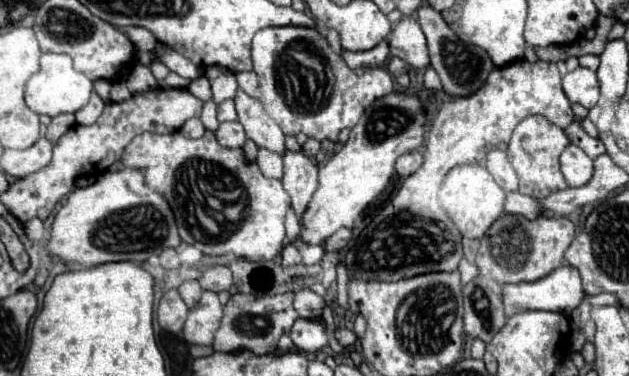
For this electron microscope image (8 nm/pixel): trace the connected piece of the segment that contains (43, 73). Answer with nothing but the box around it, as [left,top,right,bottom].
[26,54,94,118]

